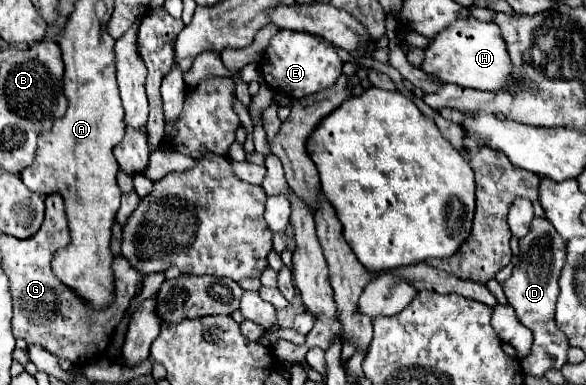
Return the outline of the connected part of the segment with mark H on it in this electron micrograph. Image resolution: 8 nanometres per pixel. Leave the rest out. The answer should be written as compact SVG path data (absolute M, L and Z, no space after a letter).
M457 18L445 30L441 30L435 36L433 44L425 50L421 70L441 78L443 84L457 84L463 88L493 92L509 84L511 62L497 24L479 22L475 18Z

